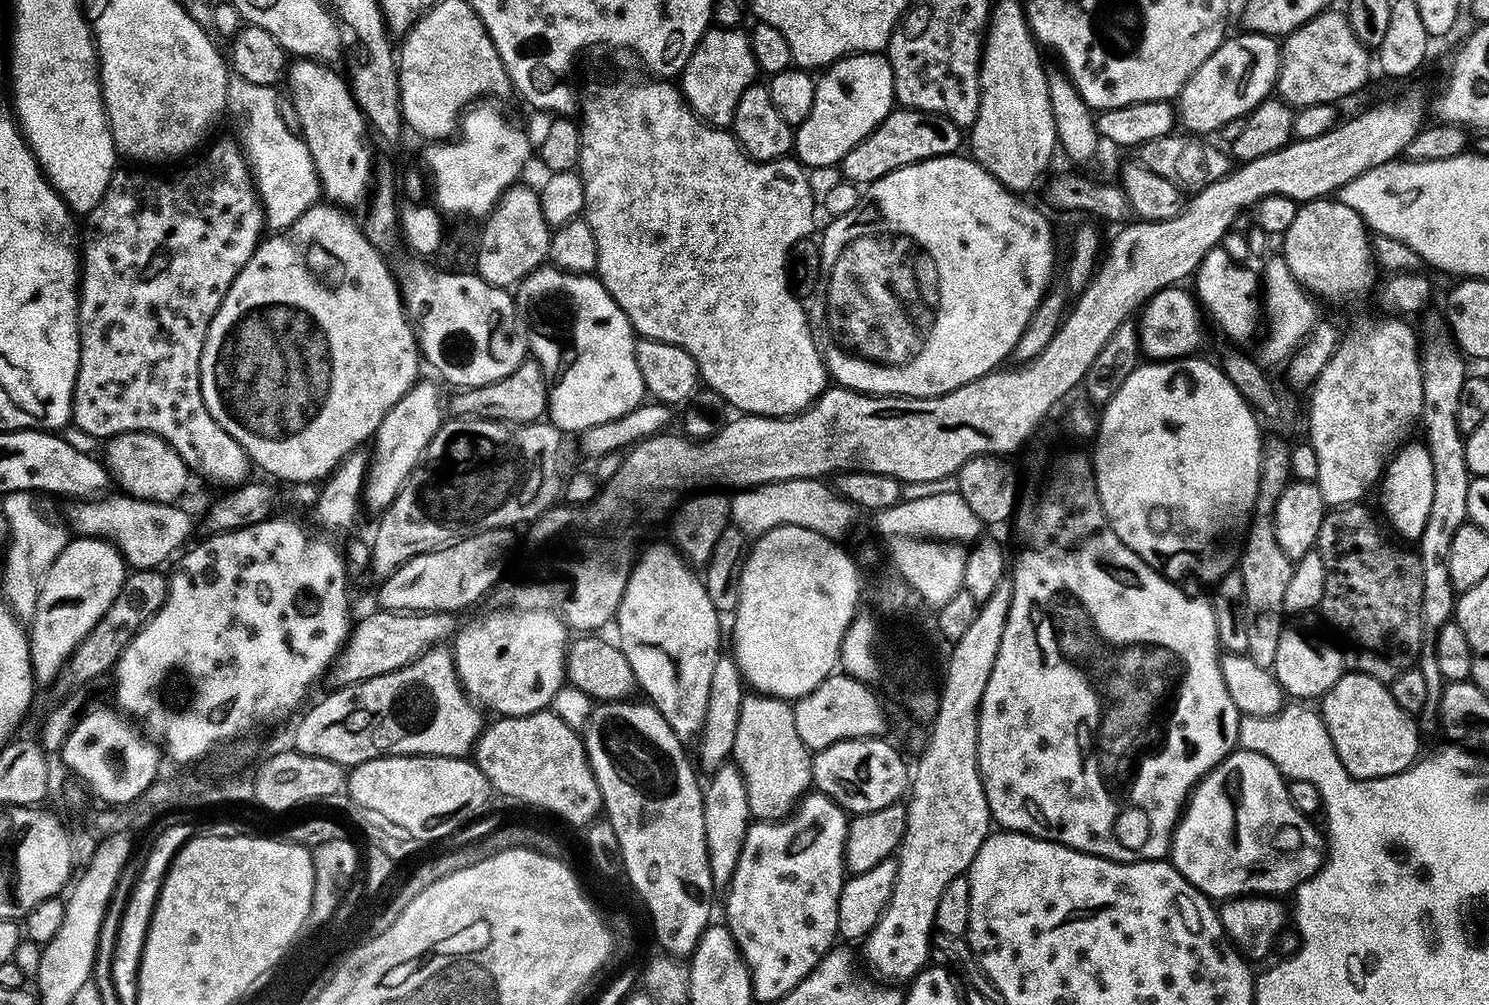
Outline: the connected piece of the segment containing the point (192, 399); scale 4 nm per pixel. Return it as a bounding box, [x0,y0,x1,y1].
[72,139,266,460]

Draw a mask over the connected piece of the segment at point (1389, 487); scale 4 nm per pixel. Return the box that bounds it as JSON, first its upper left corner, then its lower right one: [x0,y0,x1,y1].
[1378,443,1434,542]

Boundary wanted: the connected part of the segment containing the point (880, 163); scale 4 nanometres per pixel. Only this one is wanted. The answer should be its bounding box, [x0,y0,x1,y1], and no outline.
[840,109,963,186]

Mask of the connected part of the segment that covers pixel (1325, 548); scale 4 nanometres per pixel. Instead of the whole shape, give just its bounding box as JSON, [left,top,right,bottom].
[1318,507,1424,682]

